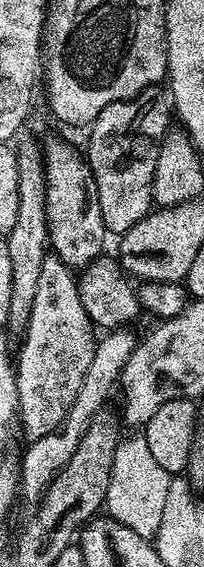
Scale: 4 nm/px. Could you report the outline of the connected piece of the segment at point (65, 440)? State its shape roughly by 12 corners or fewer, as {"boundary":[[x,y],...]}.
{"boundary":[[129,327],[107,331],[68,406],[20,459],[31,502],[76,454],[107,407],[136,343]]}

